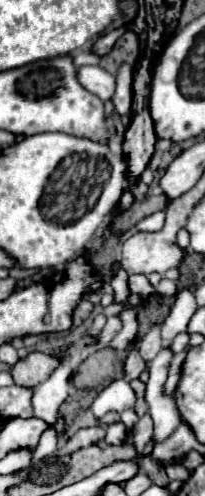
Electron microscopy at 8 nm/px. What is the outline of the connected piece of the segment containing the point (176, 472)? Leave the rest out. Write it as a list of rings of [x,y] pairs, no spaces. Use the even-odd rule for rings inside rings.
[[[167,464],[165,470],[167,470],[169,480],[187,480],[187,478],[189,478],[187,468],[181,466],[181,464]]]

